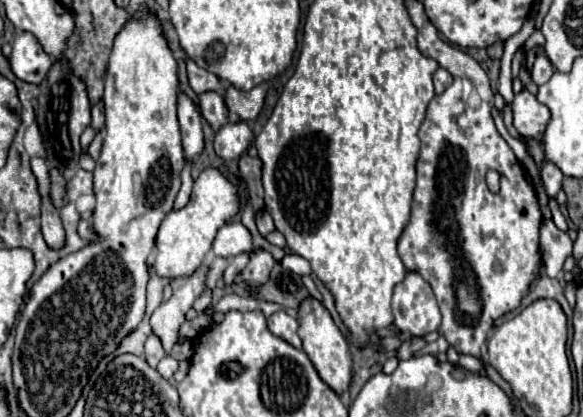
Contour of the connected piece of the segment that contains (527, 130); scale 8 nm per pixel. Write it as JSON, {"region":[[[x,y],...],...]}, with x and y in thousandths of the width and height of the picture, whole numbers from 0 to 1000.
{"region":[[[894,218],[883,228],[880,300],[894,324],[911,329],[925,348],[931,348],[928,333],[935,324],[938,295],[942,295],[942,261],[931,247],[925,247],[918,228],[911,228],[907,218]]]}

